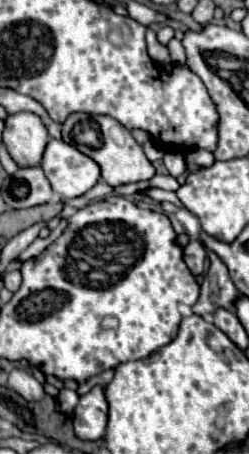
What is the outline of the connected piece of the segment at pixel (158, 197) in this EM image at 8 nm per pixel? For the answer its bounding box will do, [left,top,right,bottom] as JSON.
[143,188,183,208]

